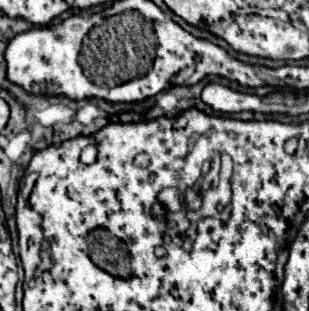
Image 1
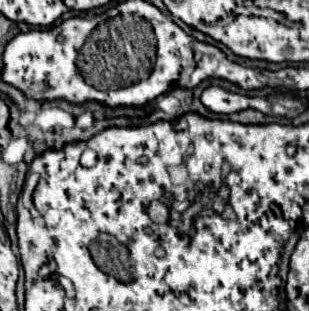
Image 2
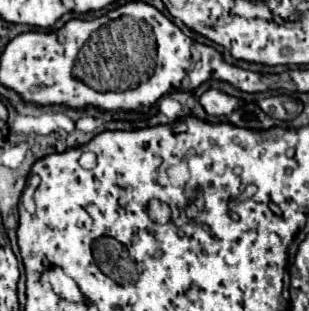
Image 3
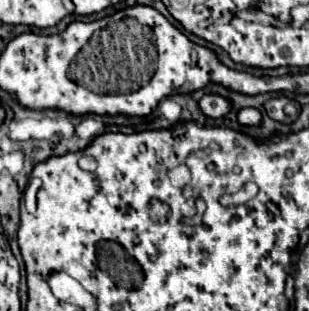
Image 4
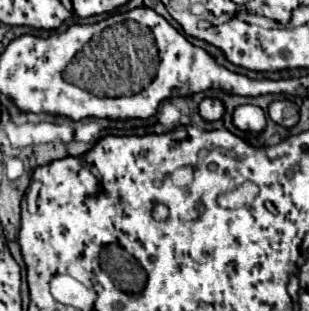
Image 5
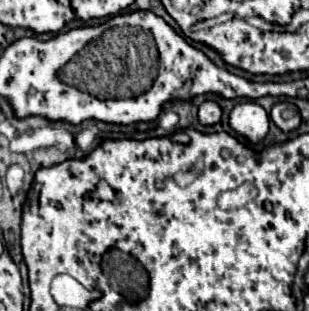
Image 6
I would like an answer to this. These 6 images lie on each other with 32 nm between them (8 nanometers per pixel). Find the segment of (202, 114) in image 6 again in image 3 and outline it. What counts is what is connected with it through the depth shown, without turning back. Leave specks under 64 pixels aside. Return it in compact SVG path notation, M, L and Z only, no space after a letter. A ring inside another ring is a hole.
M210 88L200 96L200 104L212 116L228 116L230 112L234 112L238 108L244 108L246 102L236 98L236 96L228 96L228 94L224 94L216 88Z

